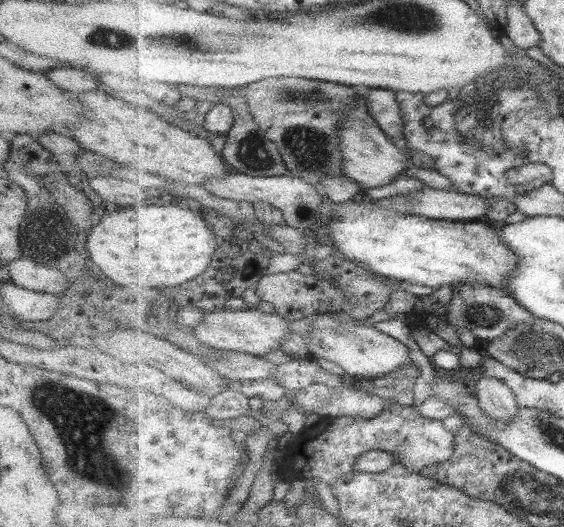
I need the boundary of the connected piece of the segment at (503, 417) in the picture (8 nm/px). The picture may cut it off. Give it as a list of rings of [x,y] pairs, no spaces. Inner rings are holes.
[[[484,376],[477,382],[476,388],[482,407],[491,418],[499,421],[502,427],[508,425],[518,415],[521,404],[515,391],[506,382]]]

